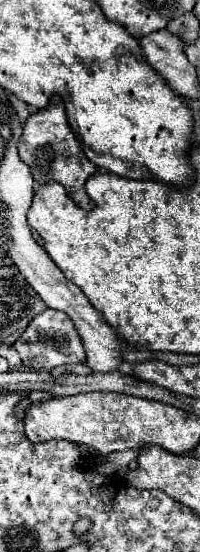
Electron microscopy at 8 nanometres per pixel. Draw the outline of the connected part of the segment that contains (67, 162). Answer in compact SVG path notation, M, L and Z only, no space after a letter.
M49 101L49 105L33 115L27 117L23 125L23 135L19 139L19 157L29 165L31 175L35 183L47 183L47 181L57 181L65 187L65 191L71 195L71 199L83 207L83 209L93 209L93 201L89 199L85 191L85 181L89 175L93 175L97 169L95 165L83 155L83 149L69 129L67 115L65 115L65 105L63 101Z

